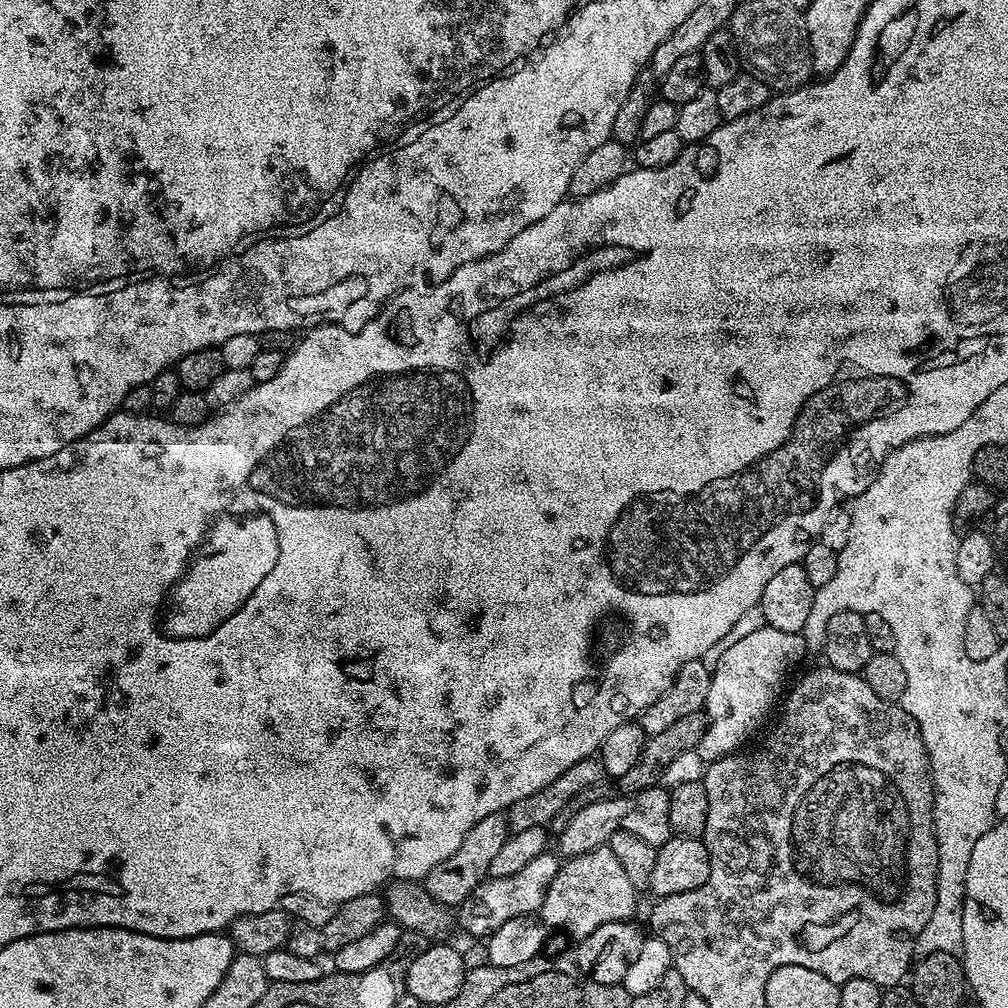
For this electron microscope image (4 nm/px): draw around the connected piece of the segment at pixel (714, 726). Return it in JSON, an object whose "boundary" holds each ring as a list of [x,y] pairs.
{"boundary":[[[765,626],[754,630],[754,634],[746,634],[746,638],[741,638],[739,642],[734,642],[734,646],[730,646],[730,650],[726,650],[726,654],[722,654],[722,658],[718,658],[715,668],[712,669],[710,694],[704,703],[706,723],[698,745],[700,757],[704,761],[711,762],[719,760],[721,756],[731,756],[733,752],[739,752],[747,745],[744,743],[747,742],[748,735],[755,728],[763,726],[764,719],[767,718],[768,711],[771,710],[772,703],[776,700],[776,695],[778,695],[778,700],[778,697],[785,691],[786,685],[789,683],[788,675],[791,674],[792,667],[804,655],[806,655],[806,649],[801,633],[774,630]]]}

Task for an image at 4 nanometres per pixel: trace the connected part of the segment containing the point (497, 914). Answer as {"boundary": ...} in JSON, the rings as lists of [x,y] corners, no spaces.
{"boundary":[[[546,850],[542,854],[538,854],[538,858],[533,858],[523,870],[518,870],[518,874],[510,874],[506,878],[493,876],[484,879],[459,904],[459,927],[461,924],[472,936],[487,938],[492,935],[494,930],[498,930],[498,926],[510,922],[510,918],[539,913],[542,902],[546,898],[546,890],[550,890],[550,884],[554,882],[554,876],[558,874],[561,863],[561,857],[555,851]]]}

